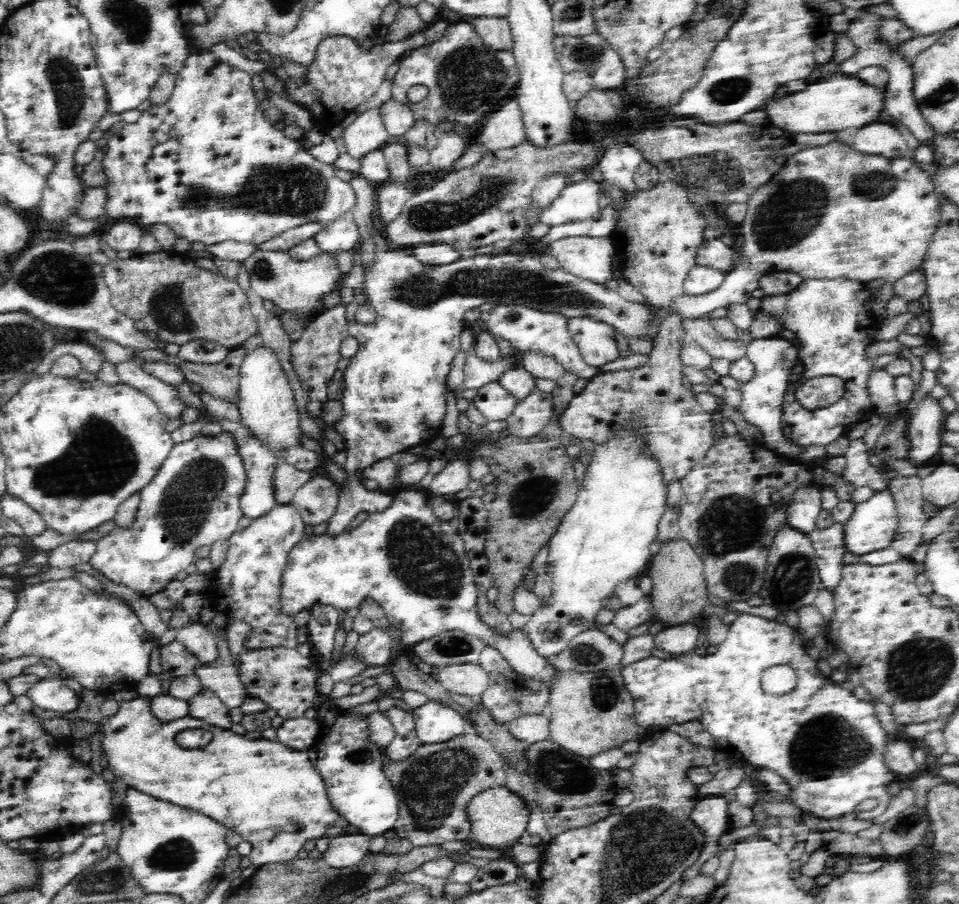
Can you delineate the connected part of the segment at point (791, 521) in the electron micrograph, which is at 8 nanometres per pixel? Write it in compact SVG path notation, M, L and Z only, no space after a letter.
M800 486L794 494L786 510L786 524L798 532L809 535L816 527L816 518L822 510L820 502L820 491L822 486Z

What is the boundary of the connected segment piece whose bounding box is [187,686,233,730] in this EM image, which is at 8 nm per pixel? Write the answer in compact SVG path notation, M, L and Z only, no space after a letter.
M202 686L200 694L196 694L187 703L190 717L223 730L232 728L229 708L206 686Z

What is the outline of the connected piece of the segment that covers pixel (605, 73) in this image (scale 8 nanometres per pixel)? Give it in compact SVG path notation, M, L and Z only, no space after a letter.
M593 32L583 37L555 35L553 47L559 65L565 74L576 70L587 71L593 78L596 87L602 90L614 90L620 86L621 79L624 78L624 65L621 64L621 56L600 34Z

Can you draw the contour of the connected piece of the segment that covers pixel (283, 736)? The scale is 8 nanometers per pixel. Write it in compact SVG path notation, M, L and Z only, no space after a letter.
M304 716L296 719L286 719L277 729L277 740L284 746L296 751L308 751L313 747L314 741L320 734L322 726L315 718L305 718Z

